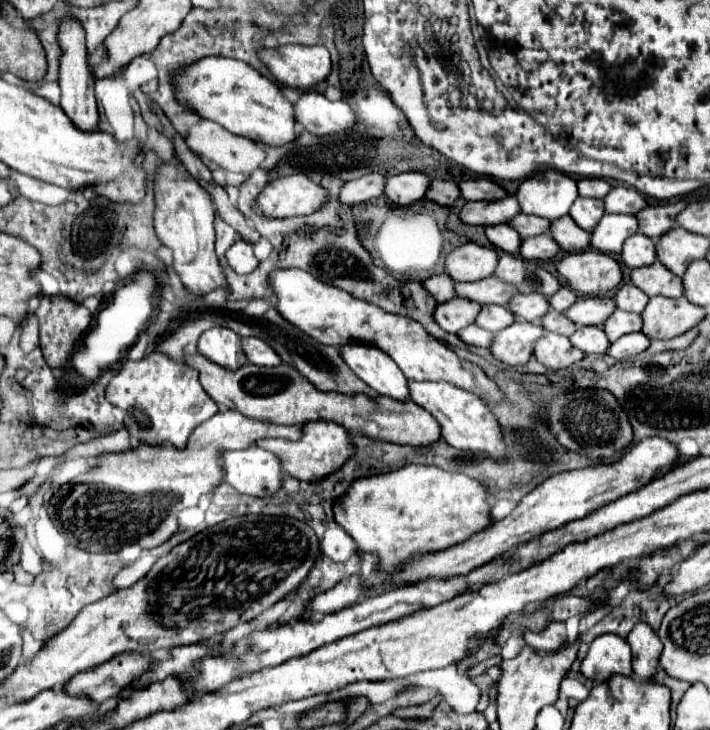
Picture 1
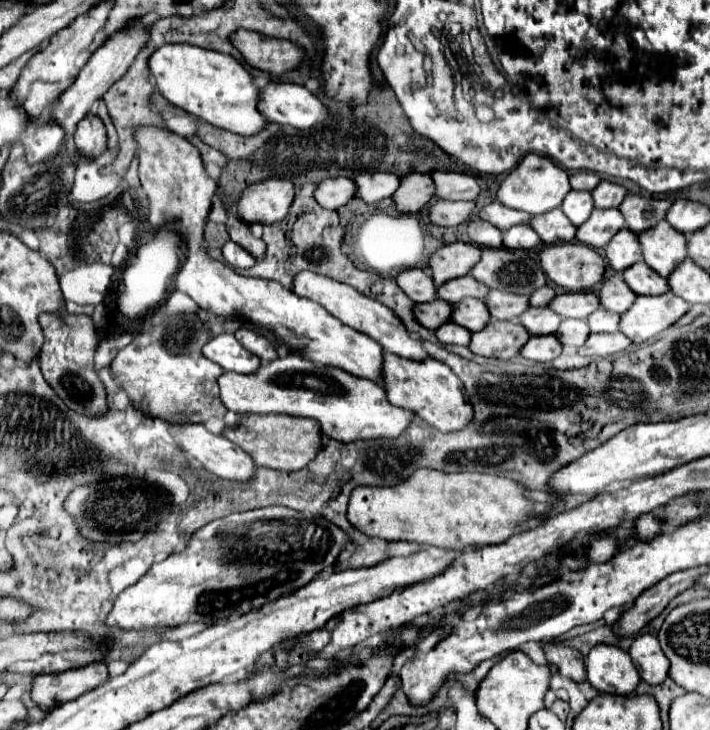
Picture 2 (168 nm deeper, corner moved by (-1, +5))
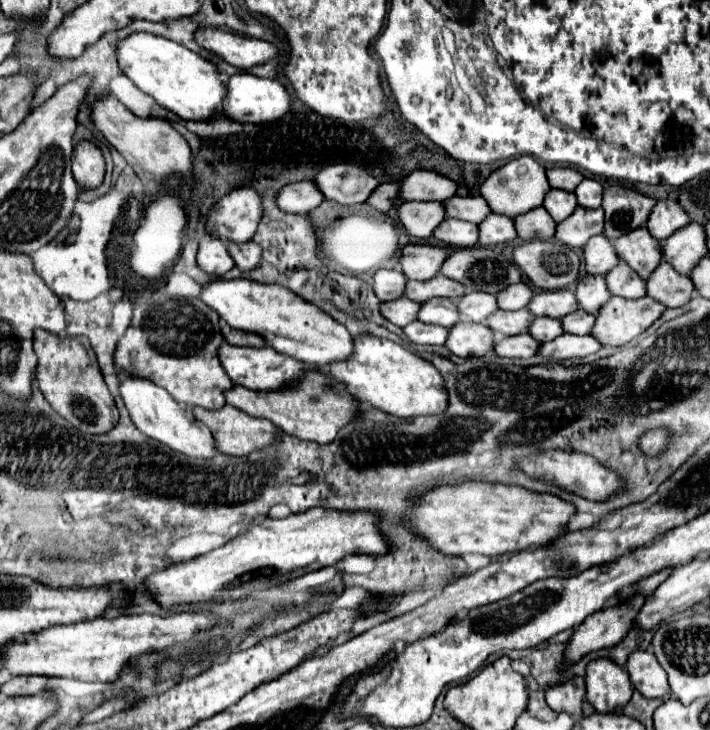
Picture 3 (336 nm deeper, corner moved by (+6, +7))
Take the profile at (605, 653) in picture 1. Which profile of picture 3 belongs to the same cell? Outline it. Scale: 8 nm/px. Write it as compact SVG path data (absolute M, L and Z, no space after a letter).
M600 658L588 664L586 672L586 700L596 712L622 712L632 696L632 684L628 672L608 658Z

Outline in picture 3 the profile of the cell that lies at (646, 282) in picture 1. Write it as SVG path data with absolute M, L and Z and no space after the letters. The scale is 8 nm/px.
M618 262L608 274L606 274L606 284L610 294L622 296L622 298L642 298L646 296L644 292L644 282L624 264Z

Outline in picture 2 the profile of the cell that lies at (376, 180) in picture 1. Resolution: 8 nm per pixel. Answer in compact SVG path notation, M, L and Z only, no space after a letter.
M327 178L315 190L315 198L323 208L337 210L355 196L355 182L351 178Z

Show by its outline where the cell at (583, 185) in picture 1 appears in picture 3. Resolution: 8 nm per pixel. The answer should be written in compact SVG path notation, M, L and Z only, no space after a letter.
M554 166L546 170L546 178L550 188L560 188L560 190L568 190L572 192L576 188L576 184L580 184L580 180L584 178L578 170L574 168L562 168L562 166Z

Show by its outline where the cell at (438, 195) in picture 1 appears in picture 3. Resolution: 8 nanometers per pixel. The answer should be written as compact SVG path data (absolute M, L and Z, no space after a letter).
M386 182L386 184L380 184L370 196L368 196L368 204L372 208L376 208L378 212L388 212L390 206L392 206L392 200L398 196L398 184L394 182Z

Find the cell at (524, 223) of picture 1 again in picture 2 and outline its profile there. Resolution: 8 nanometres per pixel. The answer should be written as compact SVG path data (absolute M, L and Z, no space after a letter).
M493 202L489 206L485 206L479 216L487 222L491 222L493 226L497 226L499 230L509 230L511 226L517 226L517 224L529 224L531 222L531 214L527 212L519 212L519 210L511 210L507 206L503 206L501 202Z

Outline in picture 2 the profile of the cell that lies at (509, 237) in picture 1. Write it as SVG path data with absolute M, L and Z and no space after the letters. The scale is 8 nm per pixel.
M473 218L469 222L469 238L479 244L479 246L491 246L491 248L499 248L503 246L503 234L499 228L495 228L489 222L483 222L481 218Z

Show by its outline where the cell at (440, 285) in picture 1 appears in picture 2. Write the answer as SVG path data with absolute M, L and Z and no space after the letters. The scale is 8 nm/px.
M421 268L403 270L397 276L397 282L403 288L403 292L415 302L433 302L437 298L437 286L433 278Z

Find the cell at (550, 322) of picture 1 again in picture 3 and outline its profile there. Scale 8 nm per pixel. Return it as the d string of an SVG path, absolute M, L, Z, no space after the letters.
M528 308L520 312L504 312L498 310L492 316L488 316L486 326L496 334L496 336L512 336L528 330L528 324L534 320L534 316L528 312Z

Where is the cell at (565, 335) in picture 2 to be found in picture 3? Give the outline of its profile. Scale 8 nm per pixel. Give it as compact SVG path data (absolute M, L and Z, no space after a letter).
M544 316L536 318L536 320L532 320L532 324L528 328L528 334L532 338L536 338L538 342L552 340L552 338L556 338L556 336L562 334L560 332L560 320L544 320Z

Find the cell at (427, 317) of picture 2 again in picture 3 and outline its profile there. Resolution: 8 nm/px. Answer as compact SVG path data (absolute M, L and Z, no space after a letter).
M406 296L390 300L390 302L382 302L380 304L380 314L392 322L394 326L404 328L404 324L410 324L416 320L416 312L418 312L418 304L412 304L412 300L408 300Z

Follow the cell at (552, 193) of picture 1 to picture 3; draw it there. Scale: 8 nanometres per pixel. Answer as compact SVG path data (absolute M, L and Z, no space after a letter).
M522 156L518 160L508 162L506 166L494 170L480 186L480 194L488 202L492 212L504 214L508 218L516 218L524 212L530 212L532 208L538 208L548 190L550 190L550 184L546 180L546 170L532 156Z

